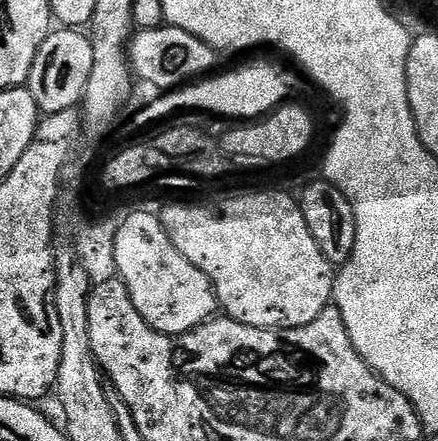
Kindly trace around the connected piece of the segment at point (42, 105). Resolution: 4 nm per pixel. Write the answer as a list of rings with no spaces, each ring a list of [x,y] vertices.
[[[58,28],[46,37],[40,52],[36,52],[36,64],[32,64],[28,89],[43,115],[55,114],[73,110],[85,99],[90,76],[92,44],[89,37],[78,28]]]

